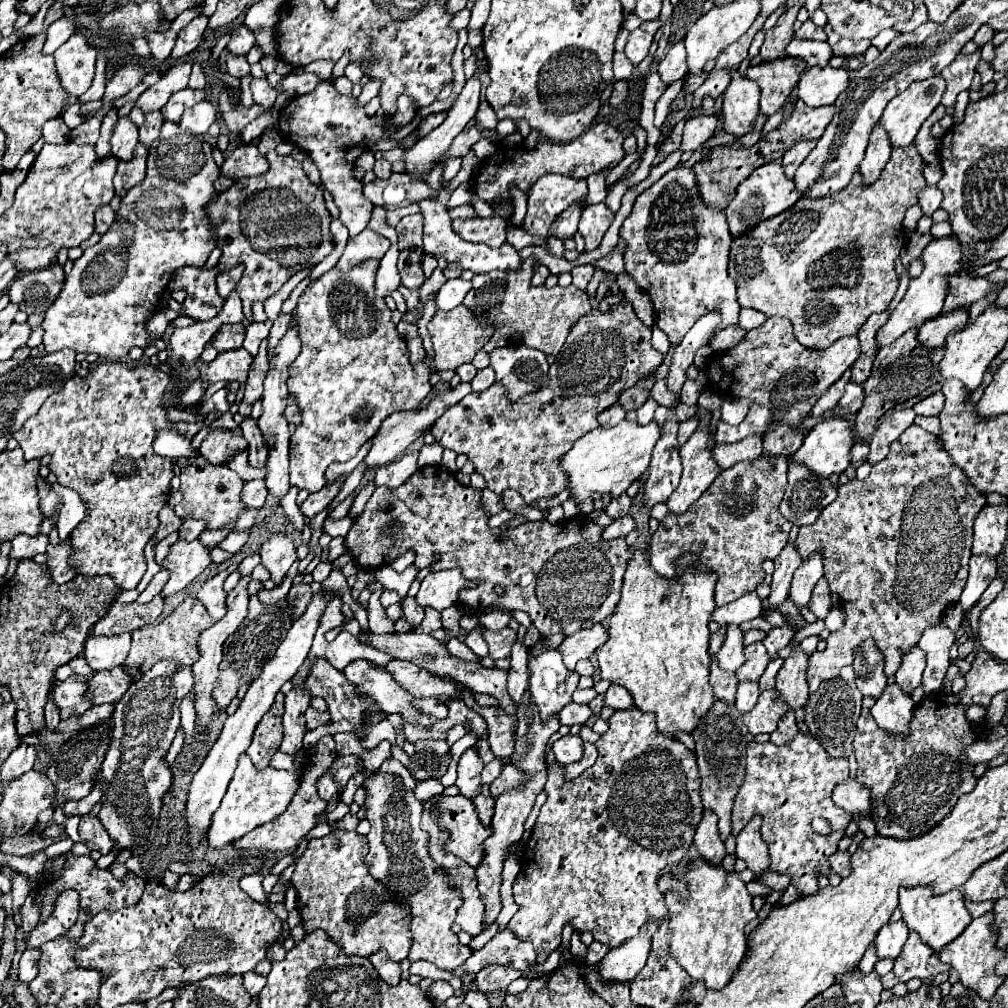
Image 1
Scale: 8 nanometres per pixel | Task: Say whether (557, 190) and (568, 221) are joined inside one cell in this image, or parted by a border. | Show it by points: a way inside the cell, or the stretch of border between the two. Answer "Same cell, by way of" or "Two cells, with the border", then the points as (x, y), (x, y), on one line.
Two cells, with the border (548, 235), (550, 227), (553, 225), (553, 222), (557, 220), (558, 215), (562, 214), (562, 211), (565, 211), (573, 202), (585, 199)

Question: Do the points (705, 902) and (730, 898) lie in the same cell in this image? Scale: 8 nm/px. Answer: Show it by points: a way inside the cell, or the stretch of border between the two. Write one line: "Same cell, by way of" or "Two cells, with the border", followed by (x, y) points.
Same cell, by way of (719, 906)

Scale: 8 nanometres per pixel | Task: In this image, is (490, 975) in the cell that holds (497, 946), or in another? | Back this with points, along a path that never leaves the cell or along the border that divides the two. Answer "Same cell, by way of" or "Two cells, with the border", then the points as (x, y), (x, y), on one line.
Two cells, with the border (476, 976), (478, 971), (489, 963), (504, 963), (506, 967), (512, 967), (512, 969), (520, 971), (522, 977)

